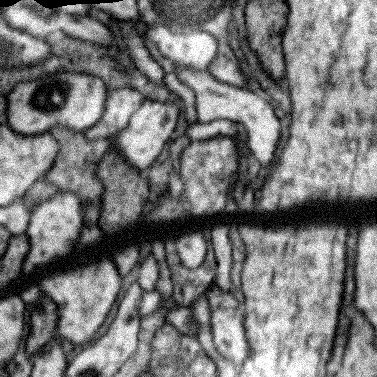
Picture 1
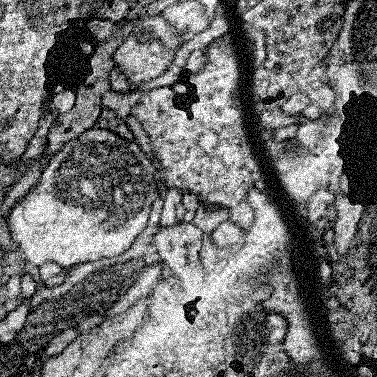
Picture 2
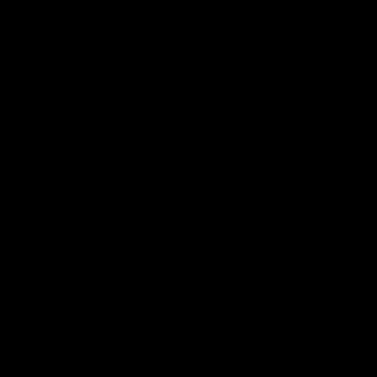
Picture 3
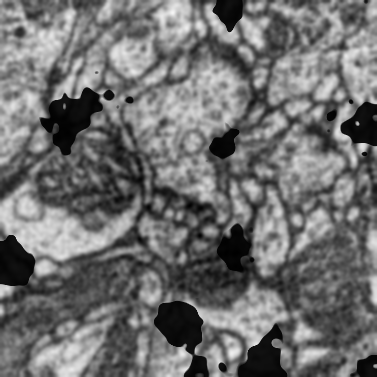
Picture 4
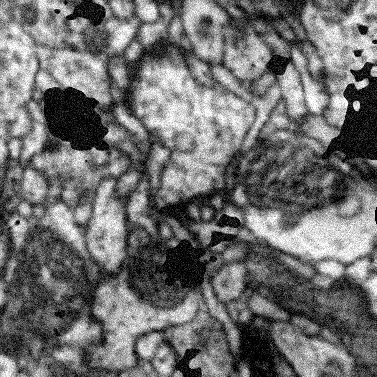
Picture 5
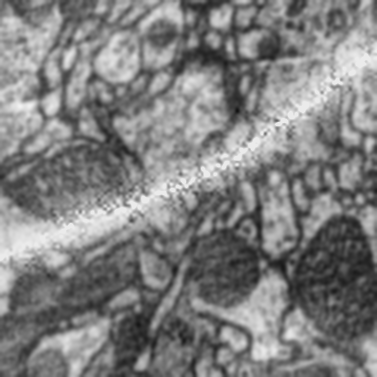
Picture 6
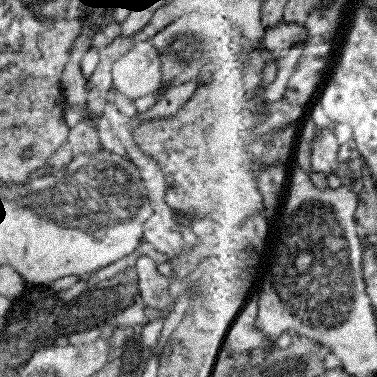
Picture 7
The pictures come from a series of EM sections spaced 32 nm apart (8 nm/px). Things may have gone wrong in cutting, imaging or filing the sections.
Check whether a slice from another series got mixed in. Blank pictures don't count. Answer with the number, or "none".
1

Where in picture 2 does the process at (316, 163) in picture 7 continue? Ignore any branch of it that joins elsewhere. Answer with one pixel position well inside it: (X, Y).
(321, 210)

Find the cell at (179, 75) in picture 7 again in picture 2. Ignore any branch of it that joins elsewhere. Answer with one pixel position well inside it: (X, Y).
(186, 16)

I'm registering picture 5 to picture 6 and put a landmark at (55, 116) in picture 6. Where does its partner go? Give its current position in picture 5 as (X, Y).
(311, 111)

